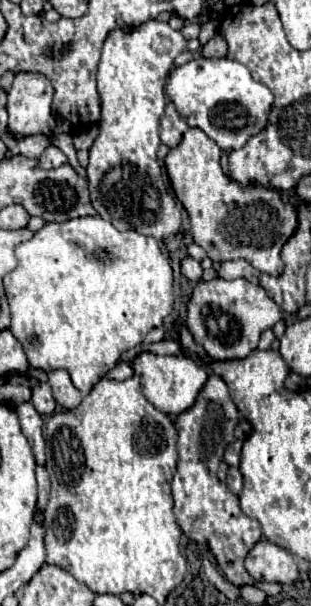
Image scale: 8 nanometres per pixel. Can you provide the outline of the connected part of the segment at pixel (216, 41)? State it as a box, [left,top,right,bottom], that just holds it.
[201,35,227,57]

